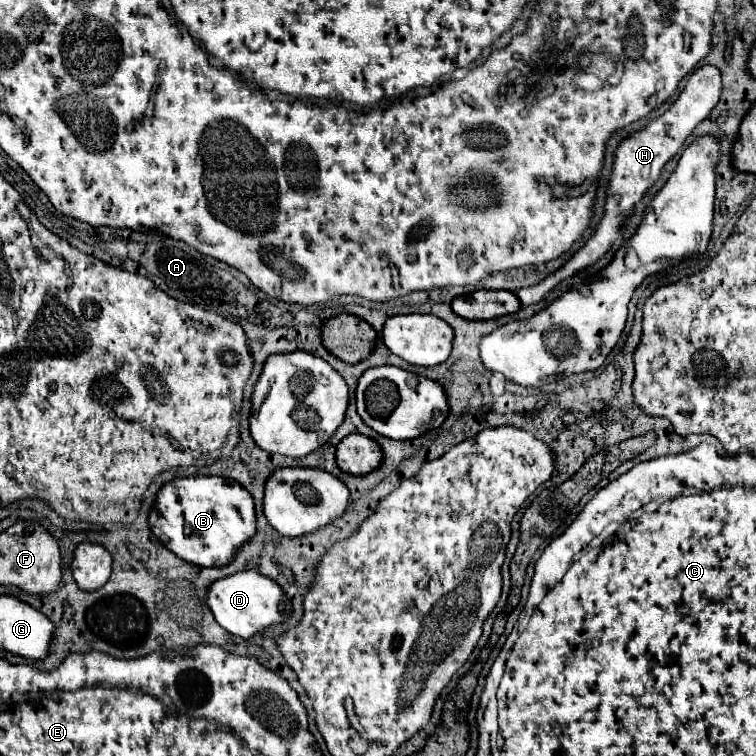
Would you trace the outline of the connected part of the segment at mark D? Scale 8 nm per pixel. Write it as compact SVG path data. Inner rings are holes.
M257 571L233 573L229 577L223 577L215 583L211 583L207 589L207 605L209 605L215 621L223 629L227 629L229 633L243 637L243 639L251 639L261 629L265 629L273 623L281 623L285 619L285 615L289 613L289 601L285 597L285 593L281 591L281 587L273 579L267 579L265 575L261 575Z

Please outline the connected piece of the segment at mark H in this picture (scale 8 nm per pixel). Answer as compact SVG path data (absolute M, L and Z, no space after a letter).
M703 65L699 67L687 81L685 89L681 91L681 95L677 97L677 101L657 119L653 119L651 123L647 123L643 129L635 131L633 135L629 135L627 139L623 139L613 155L613 169L611 169L611 177L607 183L607 201L605 201L605 215L599 221L599 225L595 227L593 235L585 241L585 245L573 253L573 257L555 273L551 273L549 277L545 277L541 283L537 285L529 285L529 287L521 287L515 291L515 297L519 299L521 305L531 305L531 303L539 303L549 291L553 291L559 283L571 279L577 271L597 263L607 249L611 247L613 241L619 239L619 227L625 221L625 217L631 215L633 205L643 197L643 193L653 185L653 181L659 177L661 169L665 167L665 163L683 147L685 139L691 135L691 131L703 121L707 119L707 115L711 113L711 109L719 103L721 97L721 73L717 67L713 65Z

